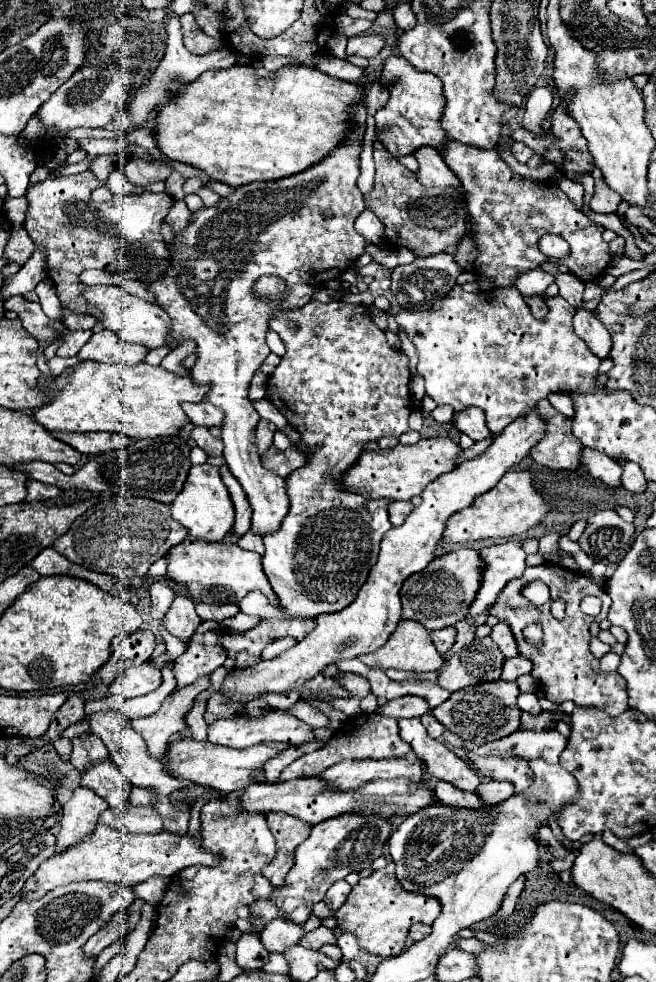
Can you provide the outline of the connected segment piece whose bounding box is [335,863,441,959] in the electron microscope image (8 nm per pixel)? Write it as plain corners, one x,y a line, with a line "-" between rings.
389,863
383,869
373,871
369,877
359,879
359,883
353,887
351,895
347,897
345,905
335,913
337,927
341,933
353,933
359,941
359,947
371,955
379,955
383,959
399,955
405,947
407,931
413,923
425,923
433,925
435,917
439,915
439,901
433,897
407,893
399,889
395,881
395,865

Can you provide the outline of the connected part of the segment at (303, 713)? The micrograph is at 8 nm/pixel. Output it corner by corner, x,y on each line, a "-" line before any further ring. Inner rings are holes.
297,701
293,707
289,707
289,713
297,719
303,719
303,723
307,723
311,727
325,727
327,725
327,717
303,701

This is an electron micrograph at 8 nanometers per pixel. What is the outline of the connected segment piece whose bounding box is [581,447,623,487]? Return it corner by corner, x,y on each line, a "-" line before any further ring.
585,447
583,455
581,455
581,463
585,463
589,467
589,473
595,479
603,481
605,485
609,485
609,487
619,487
621,485
623,469
611,457
607,457
603,453
595,453
593,449

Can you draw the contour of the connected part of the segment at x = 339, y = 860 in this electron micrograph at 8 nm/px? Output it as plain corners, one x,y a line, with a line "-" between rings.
347,813
343,817
333,817
323,823
317,823
311,829
311,835
295,849
295,865
285,875
283,885
275,887
269,899
259,899
251,903
249,907
251,925
255,925
255,921
261,921
265,927
269,921
277,917
291,919
297,925
305,923
311,915
311,907
323,901
327,889
335,881
345,879
349,871
363,871
371,867
371,863
377,857
381,857
383,845
387,843
389,835
391,825
381,817
357,817

